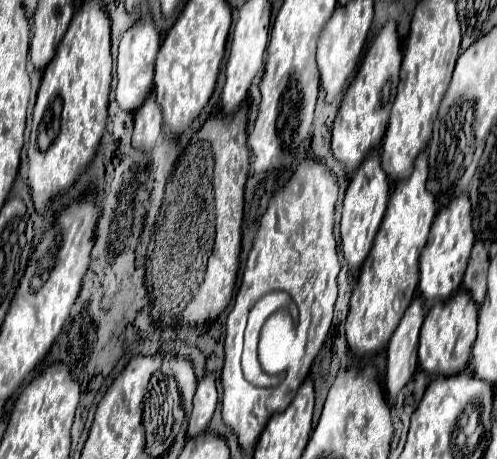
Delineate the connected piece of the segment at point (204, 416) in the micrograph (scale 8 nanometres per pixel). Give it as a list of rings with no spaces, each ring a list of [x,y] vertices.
[[[206,375],[204,379],[198,381],[198,389],[194,395],[194,409],[192,409],[190,423],[188,423],[190,437],[196,437],[208,429],[216,403],[218,403],[218,391],[216,391],[214,375]]]

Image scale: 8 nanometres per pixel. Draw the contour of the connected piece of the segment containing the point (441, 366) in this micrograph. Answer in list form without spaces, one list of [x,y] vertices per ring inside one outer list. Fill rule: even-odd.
[[[458,291],[450,301],[430,309],[420,331],[420,369],[428,375],[454,375],[466,369],[477,335],[478,306],[468,291]]]

